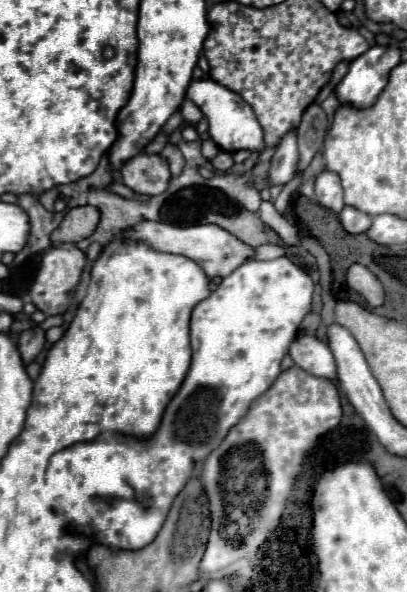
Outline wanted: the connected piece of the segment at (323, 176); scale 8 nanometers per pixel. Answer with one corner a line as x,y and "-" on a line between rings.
322,171
316,177
316,199
320,205
324,205
326,209
340,213
344,207
344,199
342,199
342,187
340,187
340,179
336,177
336,173
330,171

